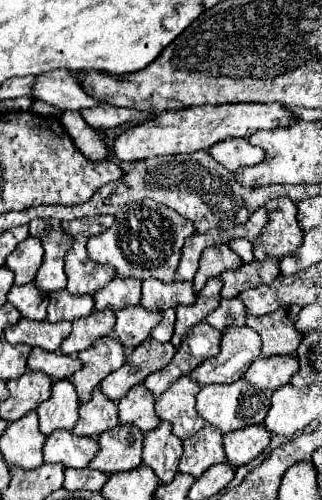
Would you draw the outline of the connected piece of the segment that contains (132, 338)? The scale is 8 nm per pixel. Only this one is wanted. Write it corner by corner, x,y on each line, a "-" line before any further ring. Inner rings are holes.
126,307
116,311
116,327
114,333
118,341
124,345
126,353
138,347
142,341
150,337
150,331
160,323
160,311
148,311
144,307

